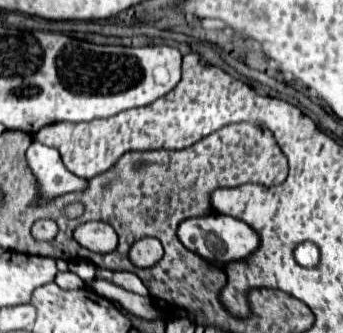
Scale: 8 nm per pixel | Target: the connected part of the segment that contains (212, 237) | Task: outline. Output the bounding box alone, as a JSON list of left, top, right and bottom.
[176,215,258,263]

